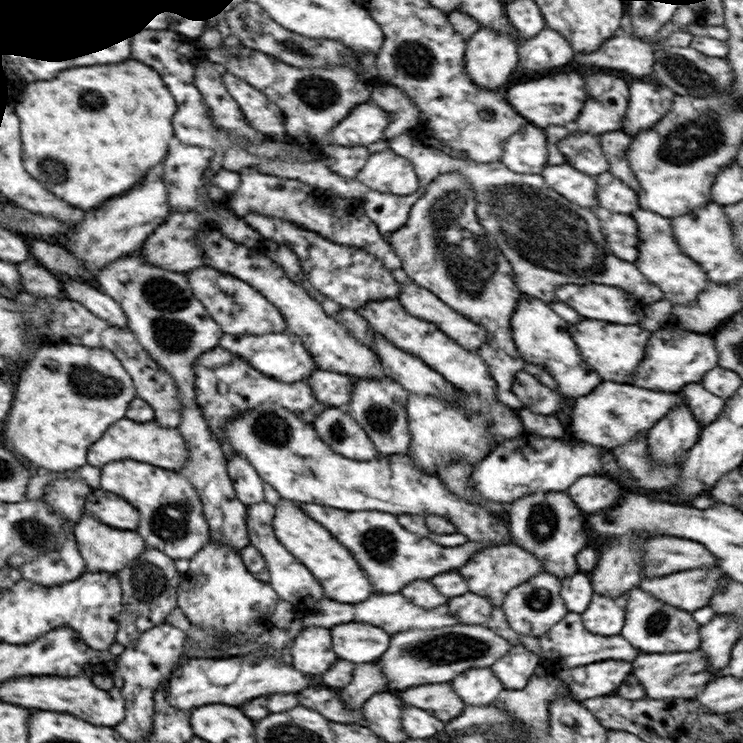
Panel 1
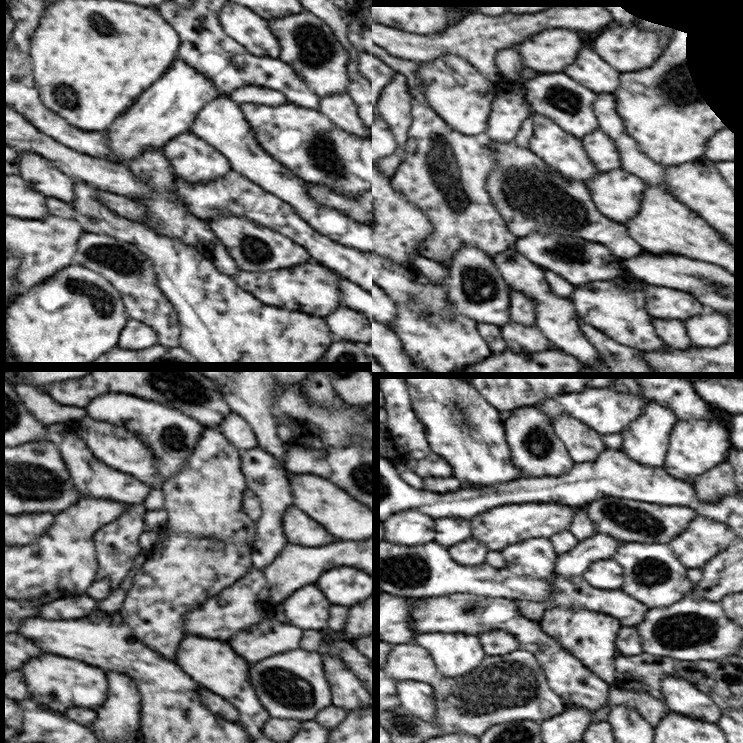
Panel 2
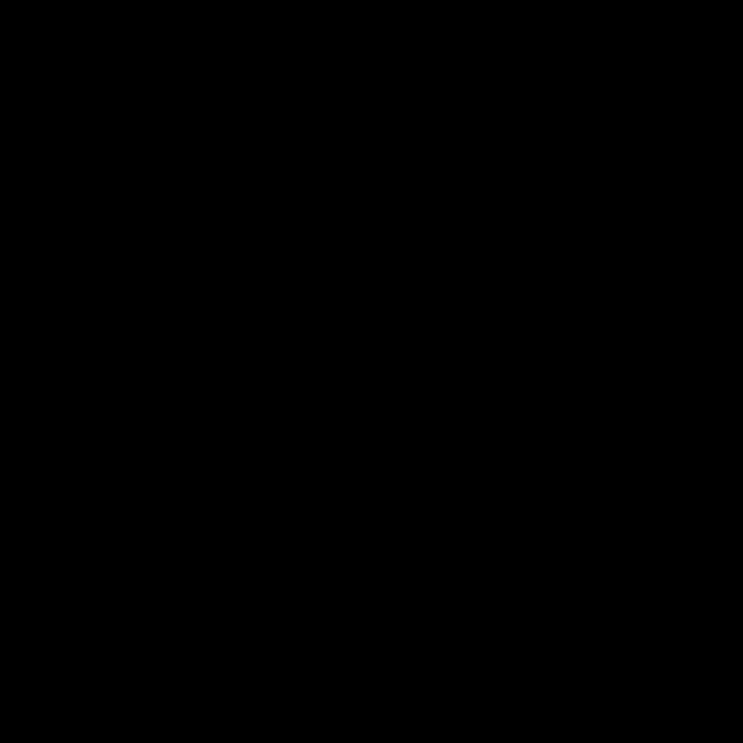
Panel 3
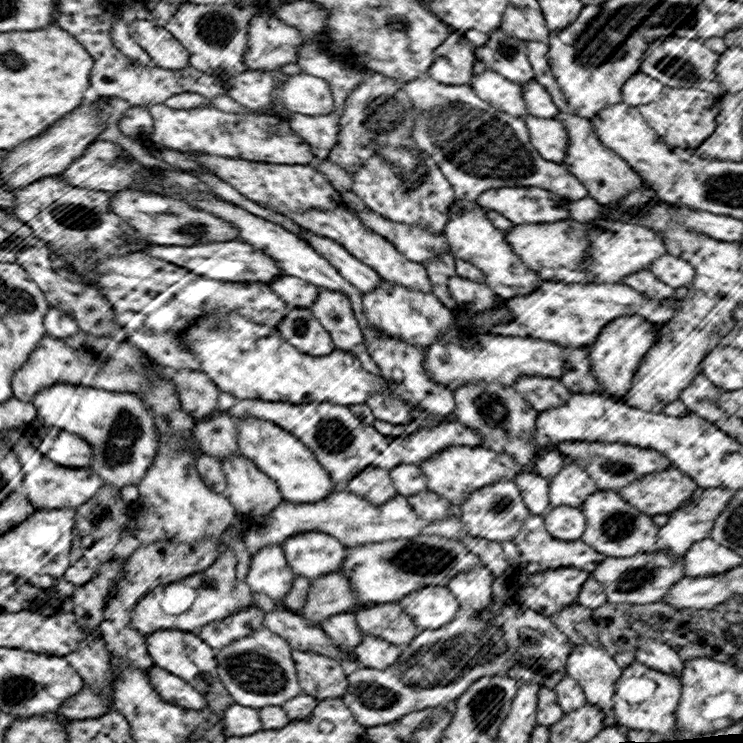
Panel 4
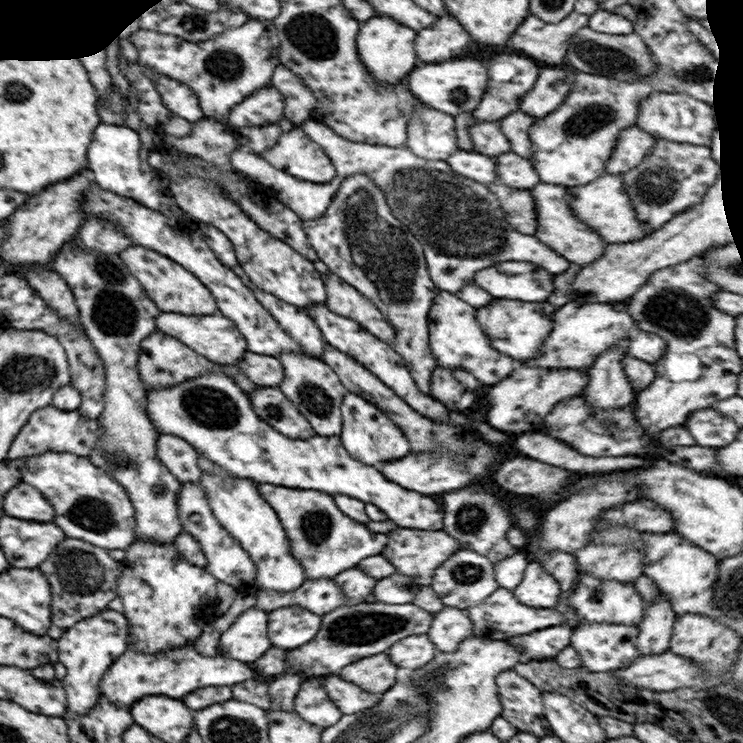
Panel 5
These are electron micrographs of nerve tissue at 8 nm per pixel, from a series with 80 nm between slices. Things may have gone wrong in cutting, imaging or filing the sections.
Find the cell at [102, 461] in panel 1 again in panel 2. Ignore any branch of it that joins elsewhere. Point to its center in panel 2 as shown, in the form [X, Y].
[171, 381]

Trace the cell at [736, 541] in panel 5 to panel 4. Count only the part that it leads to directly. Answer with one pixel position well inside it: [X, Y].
[701, 450]

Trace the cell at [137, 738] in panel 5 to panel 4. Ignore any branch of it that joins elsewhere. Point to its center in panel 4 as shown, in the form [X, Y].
[174, 690]

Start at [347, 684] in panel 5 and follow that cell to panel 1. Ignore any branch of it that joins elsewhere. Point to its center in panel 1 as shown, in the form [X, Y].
[418, 723]

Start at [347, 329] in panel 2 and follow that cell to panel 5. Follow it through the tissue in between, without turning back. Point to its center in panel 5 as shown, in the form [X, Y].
[265, 371]

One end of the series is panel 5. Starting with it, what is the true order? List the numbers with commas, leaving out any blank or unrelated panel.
5, 1, 4, 2

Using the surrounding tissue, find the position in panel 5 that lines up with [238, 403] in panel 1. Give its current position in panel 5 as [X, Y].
[176, 383]

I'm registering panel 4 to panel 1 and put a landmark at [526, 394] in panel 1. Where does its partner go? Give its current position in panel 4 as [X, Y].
[457, 295]

